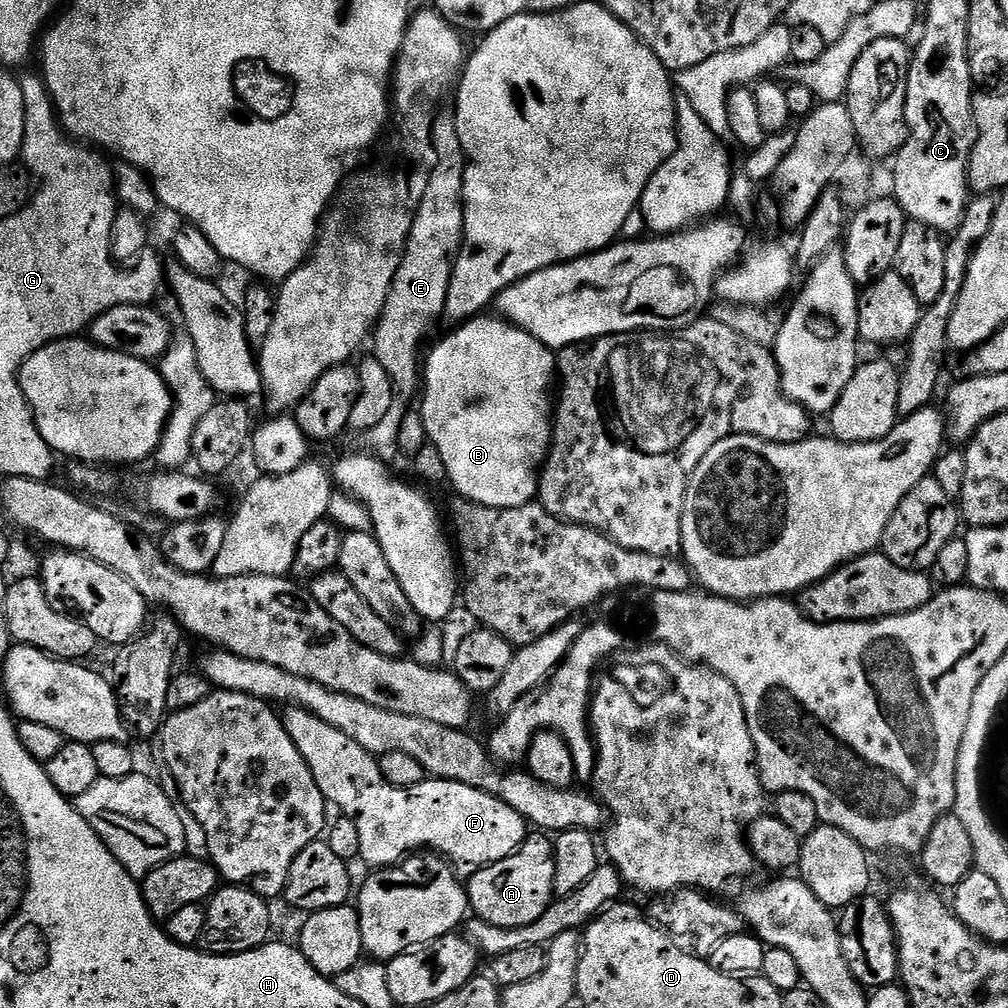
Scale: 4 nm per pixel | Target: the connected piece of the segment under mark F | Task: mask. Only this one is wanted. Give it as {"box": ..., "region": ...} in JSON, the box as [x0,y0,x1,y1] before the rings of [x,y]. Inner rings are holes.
{"box":[282,706,530,878],"region":[[[292,706],[287,711],[282,716],[284,728],[294,746],[298,746],[298,754],[302,754],[306,766],[310,766],[310,774],[314,774],[314,782],[318,782],[318,790],[322,790],[325,801],[331,807],[333,804],[343,819],[354,822],[354,827],[358,829],[359,859],[365,860],[369,869],[388,868],[391,864],[399,864],[406,856],[427,850],[443,856],[461,877],[467,878],[488,864],[502,862],[514,854],[530,834],[530,825],[522,814],[518,814],[518,810],[480,788],[435,778],[425,778],[418,786],[409,788],[390,786],[390,782],[382,778],[379,759],[362,750],[354,738],[346,738],[342,730],[334,730],[334,726],[322,722],[322,718],[305,708]]]}

